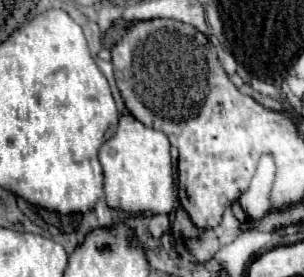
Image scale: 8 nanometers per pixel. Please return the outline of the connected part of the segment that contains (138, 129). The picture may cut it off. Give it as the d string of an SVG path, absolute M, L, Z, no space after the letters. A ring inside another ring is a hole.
M130 114L120 118L116 136L106 140L98 152L98 160L104 172L104 194L110 208L124 210L132 216L142 214L170 214L174 204L174 180L170 142L158 132L146 128Z

